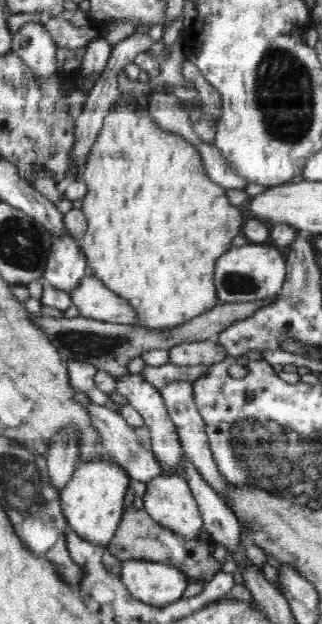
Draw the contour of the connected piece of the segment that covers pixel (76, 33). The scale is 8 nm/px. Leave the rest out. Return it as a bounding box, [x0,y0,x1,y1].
[43,16,100,50]

